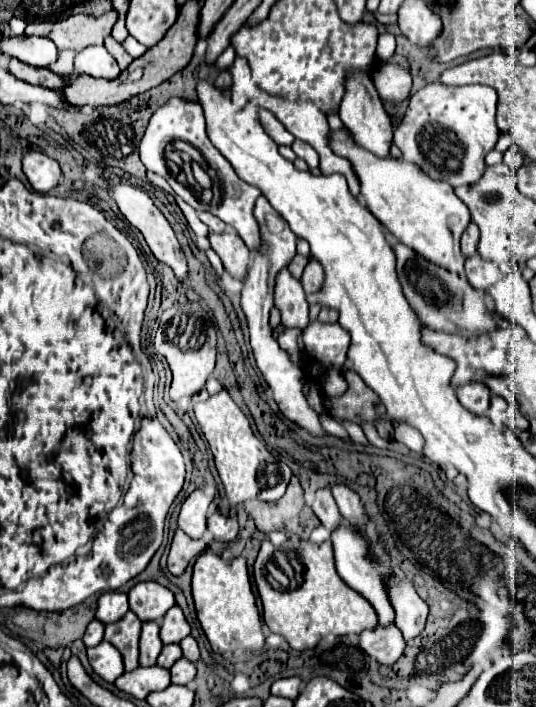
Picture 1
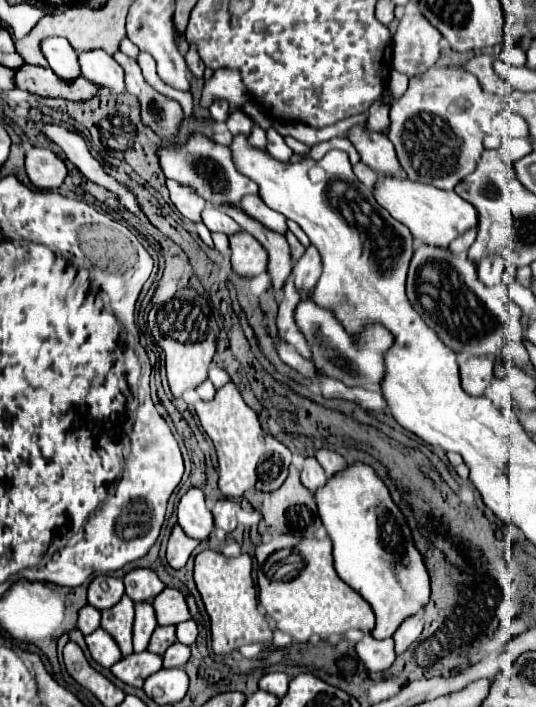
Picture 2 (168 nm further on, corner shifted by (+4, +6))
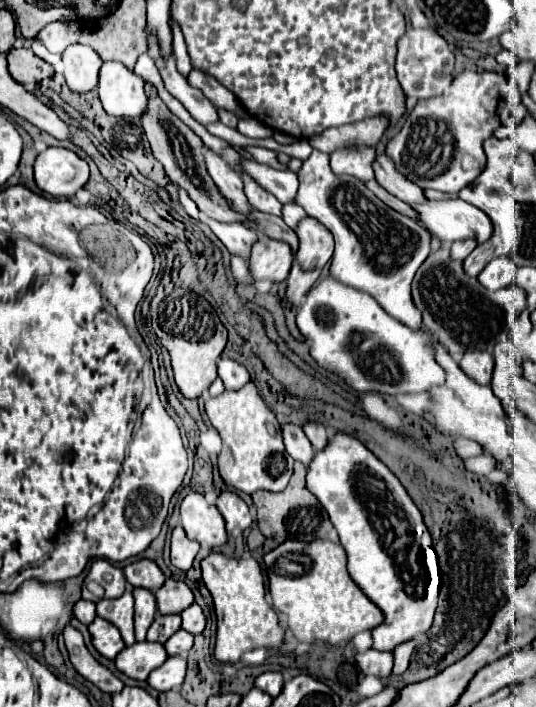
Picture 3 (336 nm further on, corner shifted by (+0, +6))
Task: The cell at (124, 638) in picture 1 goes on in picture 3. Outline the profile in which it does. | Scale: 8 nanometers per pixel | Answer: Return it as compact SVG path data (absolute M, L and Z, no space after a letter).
M128 588L120 598L116 600L102 600L96 604L96 612L100 618L108 620L110 624L114 624L126 646L134 644L134 596L132 590Z

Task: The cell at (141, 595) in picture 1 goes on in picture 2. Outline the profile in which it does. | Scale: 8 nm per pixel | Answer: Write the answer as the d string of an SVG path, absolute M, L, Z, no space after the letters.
M136 568L124 576L126 594L134 602L152 602L164 590L164 582L150 568Z

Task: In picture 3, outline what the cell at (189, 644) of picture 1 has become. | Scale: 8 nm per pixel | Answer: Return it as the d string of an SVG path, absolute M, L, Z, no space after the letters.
M194 602L190 608L186 608L182 614L182 628L194 636L202 634L204 632L204 626L206 626L206 618L202 614L202 608Z

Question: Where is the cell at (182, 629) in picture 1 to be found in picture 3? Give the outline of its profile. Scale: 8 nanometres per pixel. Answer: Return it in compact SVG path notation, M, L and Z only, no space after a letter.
M168 578L164 582L162 588L158 588L158 592L154 592L156 596L156 606L160 614L180 614L182 610L186 610L192 602L194 602L194 594L192 590L178 580Z

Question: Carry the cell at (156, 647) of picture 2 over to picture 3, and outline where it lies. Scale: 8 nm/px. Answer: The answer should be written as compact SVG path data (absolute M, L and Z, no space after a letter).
M158 614L158 618L152 622L152 626L148 630L148 642L164 644L166 638L176 634L178 630L180 630L180 616L178 614L168 614L168 616Z

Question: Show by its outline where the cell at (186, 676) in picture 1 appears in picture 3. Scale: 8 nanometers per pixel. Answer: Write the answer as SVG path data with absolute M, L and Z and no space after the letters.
M178 630L166 644L166 652L168 656L186 656L186 652L192 648L194 644L194 636L186 634L186 630Z

